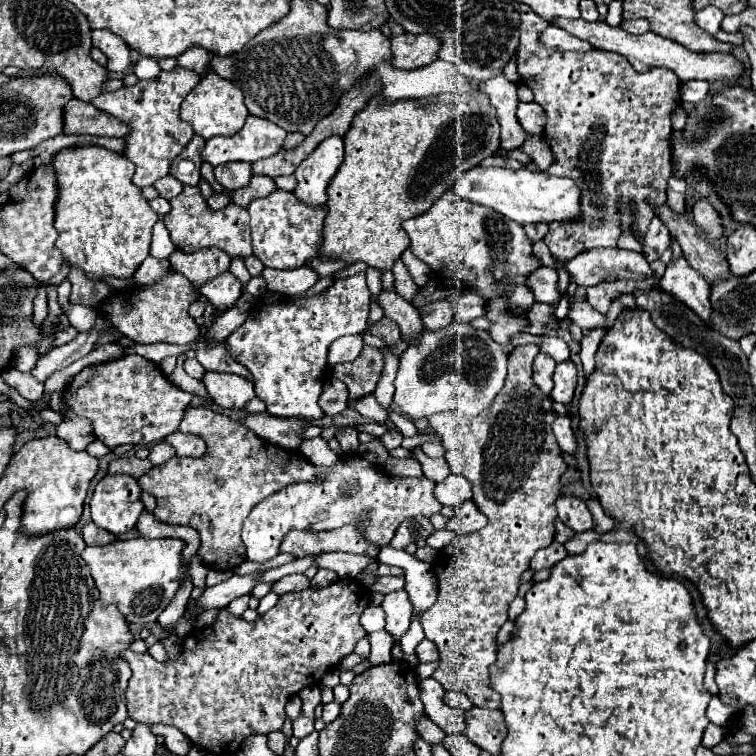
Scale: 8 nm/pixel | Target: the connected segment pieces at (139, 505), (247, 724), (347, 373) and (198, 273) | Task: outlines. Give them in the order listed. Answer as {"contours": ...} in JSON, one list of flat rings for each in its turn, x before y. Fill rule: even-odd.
{"contours":[[[105,475,97,487,95,487,95,493,91,497,91,519,101,527,101,529,107,529,109,533,113,535,121,535,121,533,127,533,135,527,139,515,143,513,145,505,141,501,141,487,137,483,135,477,131,475]],[[343,579,337,581,337,583,331,583,329,587,323,587,323,589,315,589,315,587,309,587,309,589,303,589,303,591,293,591,293,593,285,593,279,597,279,603,269,609,267,613,259,615,255,621,245,621,245,619,237,619,235,615,229,615,227,607,221,609,213,621,213,625,209,627,209,631,195,631,191,633,189,637,185,637,183,641,183,651,181,651,181,657,177,661,165,661,165,663,157,663,149,653,135,653,131,649,125,651,123,659,129,663,129,667,133,669,133,675,129,679,129,687,127,687,127,709,129,709,129,717,133,721,155,721,155,723,165,723,165,725,175,725,179,731,183,731,195,745,199,745,203,751,207,753,215,753,215,755,225,755,225,753,235,753,239,749,239,745,243,743,243,739,251,737,251,735,269,735,271,731,279,731,285,723,285,703,289,701,291,695,299,693,303,687,309,687,309,685,319,685,323,675,331,669,337,667,337,663,353,653,355,649,355,643,359,639,365,637,365,629,361,627,359,623,359,617,361,613,365,611,365,605,369,605,369,589,363,585,363,583,357,583,355,579]],[[365,345,361,355,353,363,335,365,335,377,343,381,349,389,349,397,361,399,371,395,383,371,383,353,377,347]],[[207,247,205,251,195,253,175,253,167,259,175,271,181,271,189,281,197,287,201,287,205,281,209,281,213,275,219,275,221,271,229,269,229,255,217,247]]]}

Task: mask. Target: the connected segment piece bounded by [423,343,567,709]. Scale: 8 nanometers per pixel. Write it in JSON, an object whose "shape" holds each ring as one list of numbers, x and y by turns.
{"shape":[[519,345,509,353,509,373,501,395,493,401,493,407,477,419,469,419,459,411,437,413,429,417,431,427,441,435,441,445,445,447,445,461,449,469,463,475,471,483,473,503,489,519,489,523,471,535,455,537,445,549,439,551,435,559,435,576,438,583,438,597,435,605,423,615,425,639,433,641,439,649,439,667,431,675,443,685,445,691,459,691,471,699,475,707,499,709,501,695,489,687,489,665,495,661,497,631,509,619,509,603,517,597,521,575,529,569,531,557,553,543,555,533,555,499,563,493,559,477,565,473,567,463,563,461,561,449,553,435,553,421,557,419,553,411,553,399,545,395,531,379,531,365,539,345]]}

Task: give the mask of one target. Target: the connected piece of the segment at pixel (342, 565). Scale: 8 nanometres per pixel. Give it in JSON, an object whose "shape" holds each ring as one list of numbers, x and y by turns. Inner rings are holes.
{"shape":[[323,553,317,559,317,567,333,569,339,577,357,577,371,563,379,561,367,555,353,555,353,553]]}

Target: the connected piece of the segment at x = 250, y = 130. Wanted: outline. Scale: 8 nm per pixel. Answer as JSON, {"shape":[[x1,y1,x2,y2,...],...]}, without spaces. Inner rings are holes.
{"shape":[[247,117,245,127,229,139,211,137,201,149,201,161,217,167,231,161,255,163,275,155,283,147,285,131,261,117]]}

